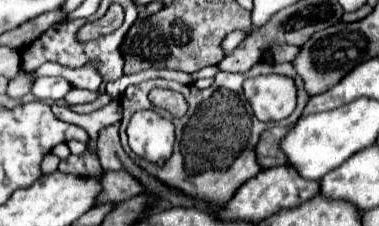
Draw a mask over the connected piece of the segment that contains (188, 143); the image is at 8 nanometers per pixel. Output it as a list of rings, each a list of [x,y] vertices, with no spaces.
[[[258,62],[254,64],[248,72],[242,74],[230,74],[230,72],[218,72],[214,78],[214,84],[206,90],[198,90],[194,84],[178,84],[178,82],[170,82],[170,80],[146,80],[134,86],[128,86],[122,94],[122,122],[120,122],[120,140],[124,150],[128,152],[128,156],[140,164],[140,156],[136,156],[126,140],[126,126],[130,116],[136,110],[142,108],[152,108],[150,100],[148,100],[148,92],[154,86],[160,88],[172,88],[180,94],[184,94],[184,98],[188,100],[190,108],[188,114],[184,118],[174,118],[172,122],[176,124],[176,146],[172,156],[168,158],[166,164],[158,166],[158,164],[140,164],[142,168],[146,168],[148,172],[152,172],[154,176],[158,176],[162,182],[184,190],[190,196],[202,198],[210,204],[220,204],[220,202],[228,202],[236,190],[250,178],[254,178],[262,168],[256,162],[256,144],[260,134],[266,128],[272,128],[274,124],[266,124],[260,122],[254,114],[250,104],[244,98],[244,92],[240,92],[242,82],[250,76],[260,76],[260,74],[286,74],[290,78],[296,78],[298,74],[294,72],[292,62],[284,62],[284,64],[270,64],[270,62]]]

